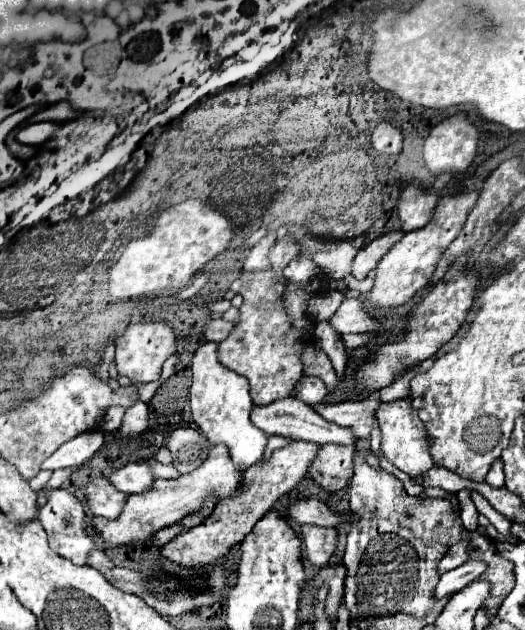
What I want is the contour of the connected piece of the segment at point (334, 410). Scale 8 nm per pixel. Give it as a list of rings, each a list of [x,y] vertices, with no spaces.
[[[366,397],[356,401],[342,401],[334,405],[312,405],[326,421],[336,425],[348,425],[354,429],[356,437],[370,437],[376,423],[376,409],[380,407],[380,397]]]

